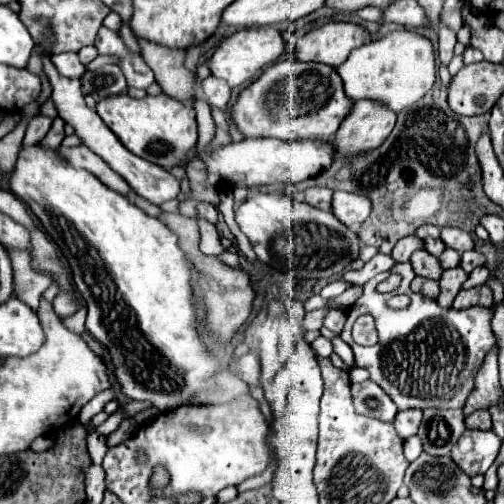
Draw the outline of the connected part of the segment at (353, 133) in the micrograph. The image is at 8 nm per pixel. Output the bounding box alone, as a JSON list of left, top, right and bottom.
[332,99,396,157]

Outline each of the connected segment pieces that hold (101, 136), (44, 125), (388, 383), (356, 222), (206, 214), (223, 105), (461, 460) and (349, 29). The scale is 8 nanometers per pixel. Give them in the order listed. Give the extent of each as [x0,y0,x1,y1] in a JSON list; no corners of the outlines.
[[42,53,180,205],[22,115,52,145],[340,263,494,409],[332,191,370,229],[198,203,218,223],[202,77,230,111],[452,429,502,475],[296,23,368,67]]

